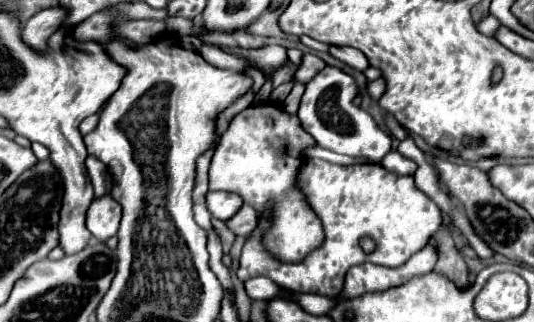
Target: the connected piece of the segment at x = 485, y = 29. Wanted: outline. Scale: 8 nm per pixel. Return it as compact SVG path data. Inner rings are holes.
M484 17L482 21L476 23L476 29L478 29L480 33L484 33L484 35L494 35L494 31L496 31L498 27L500 27L500 23L498 23L496 17Z

